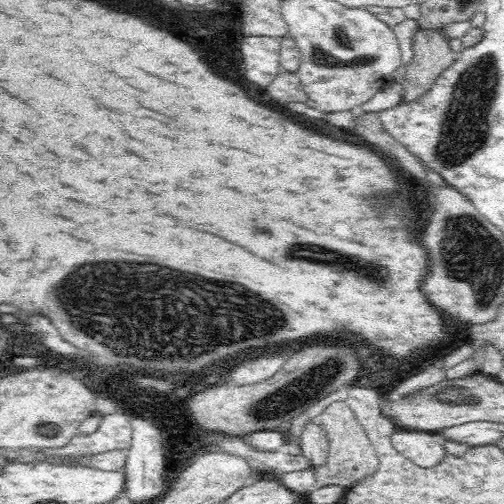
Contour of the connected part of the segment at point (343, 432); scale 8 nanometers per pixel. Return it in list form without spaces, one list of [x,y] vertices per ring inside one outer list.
[[[332,400],[330,404],[325,404],[324,410],[318,414],[316,419],[325,430],[327,442],[329,443],[325,461],[319,465],[311,466],[315,474],[316,486],[328,487],[336,485],[348,488],[362,475],[375,470],[377,458],[374,449],[369,443],[364,427],[345,400]]]

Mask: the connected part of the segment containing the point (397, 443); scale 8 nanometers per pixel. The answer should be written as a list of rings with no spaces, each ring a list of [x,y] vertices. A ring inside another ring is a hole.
[[[394,429],[389,441],[394,450],[421,467],[436,464],[444,454],[437,435],[431,433]]]

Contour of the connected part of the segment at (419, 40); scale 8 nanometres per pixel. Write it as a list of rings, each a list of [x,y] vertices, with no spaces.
[[[418,28],[416,36],[414,36],[414,46],[416,55],[413,64],[405,71],[406,81],[402,88],[401,104],[420,102],[422,96],[428,95],[443,74],[455,64],[455,52],[441,39],[440,33],[436,30]]]

